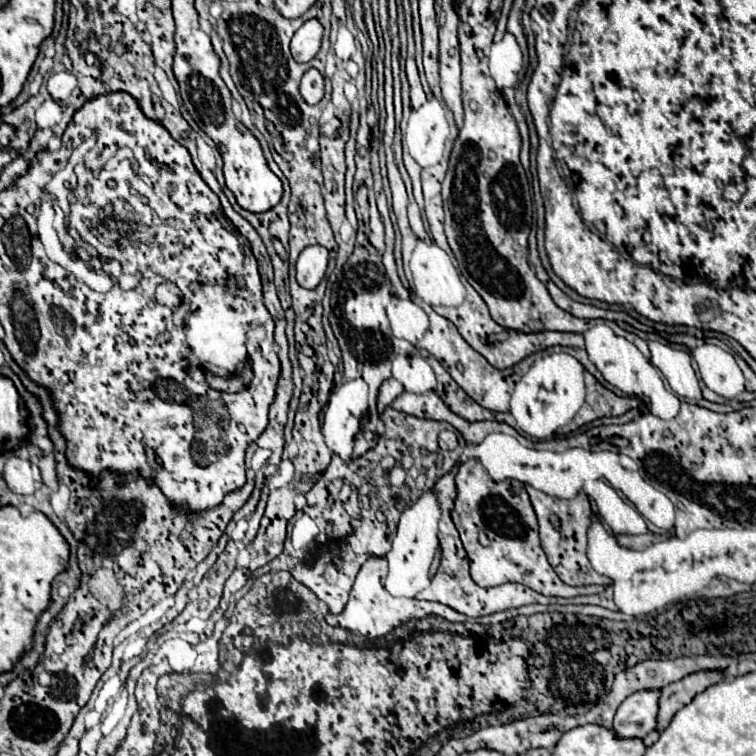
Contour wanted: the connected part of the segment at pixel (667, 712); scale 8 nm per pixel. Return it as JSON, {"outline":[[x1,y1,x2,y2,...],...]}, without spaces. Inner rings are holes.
{"outline":[[701,671,683,677,681,681,669,683,661,689,659,697,659,713,657,713,657,731,661,733,673,719,673,715,683,709,695,695,703,693,707,687,719,683,723,677,717,671]]}

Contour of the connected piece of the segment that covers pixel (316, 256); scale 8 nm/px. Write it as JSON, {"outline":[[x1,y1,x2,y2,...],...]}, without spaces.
{"outline":[[321,245,305,247,297,259,297,283,305,289,315,289,325,277,329,251]]}

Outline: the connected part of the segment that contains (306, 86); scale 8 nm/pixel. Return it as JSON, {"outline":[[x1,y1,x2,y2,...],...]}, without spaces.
{"outline":[[309,69,301,79,301,95,309,105,317,105,323,99,325,95,323,75,317,69]]}

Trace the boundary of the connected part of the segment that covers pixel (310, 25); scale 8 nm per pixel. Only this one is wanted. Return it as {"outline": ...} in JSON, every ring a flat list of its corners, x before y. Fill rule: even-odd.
{"outline":[[317,19,305,21,291,39,291,55,297,63,309,63,321,47,323,27]]}

